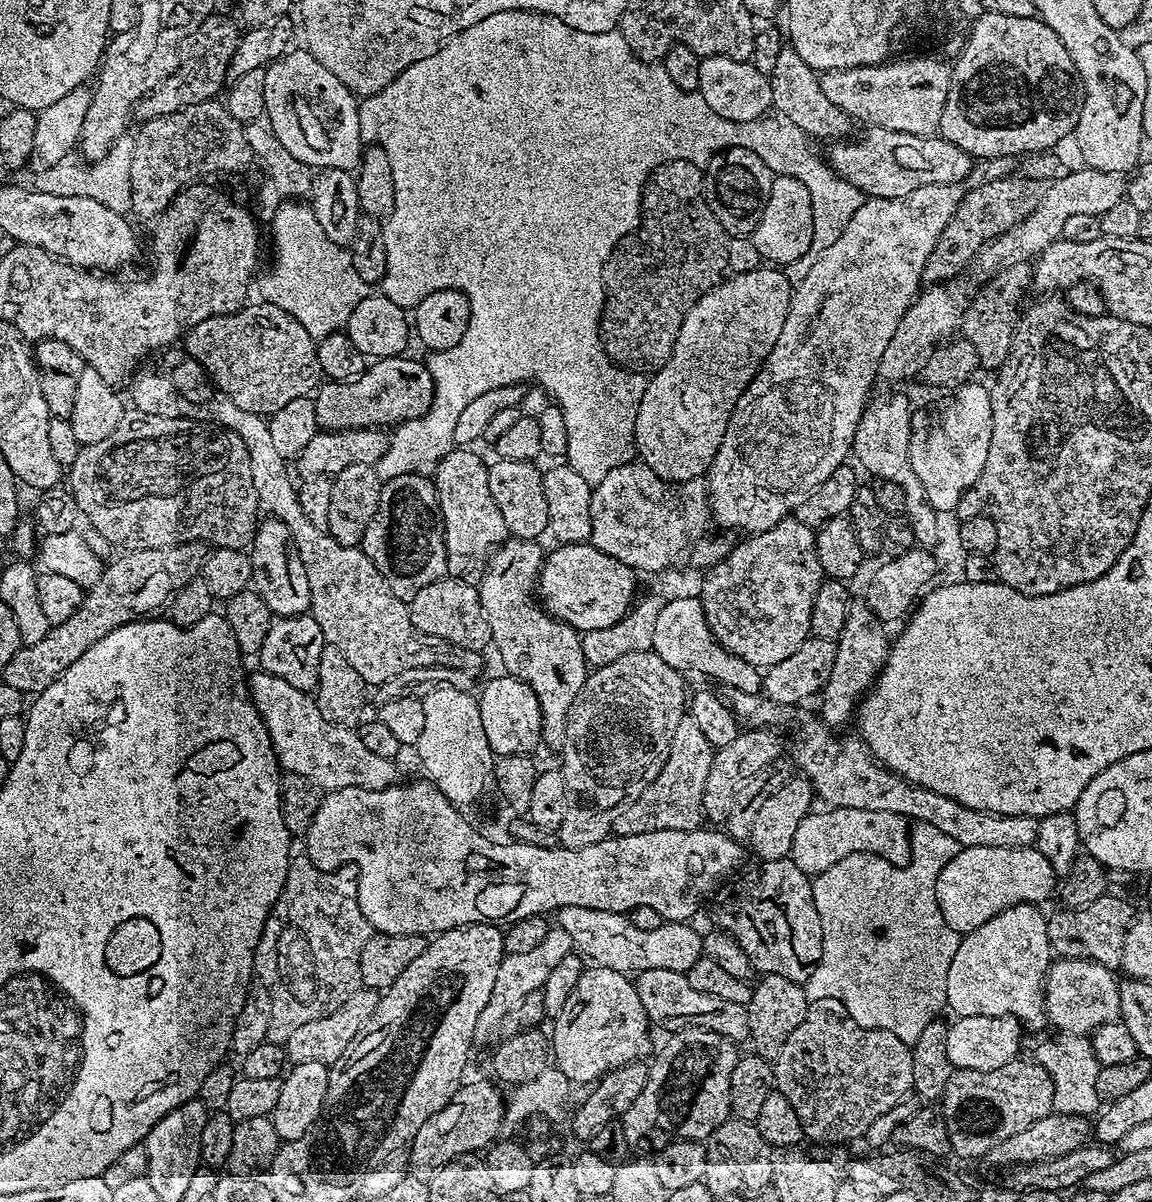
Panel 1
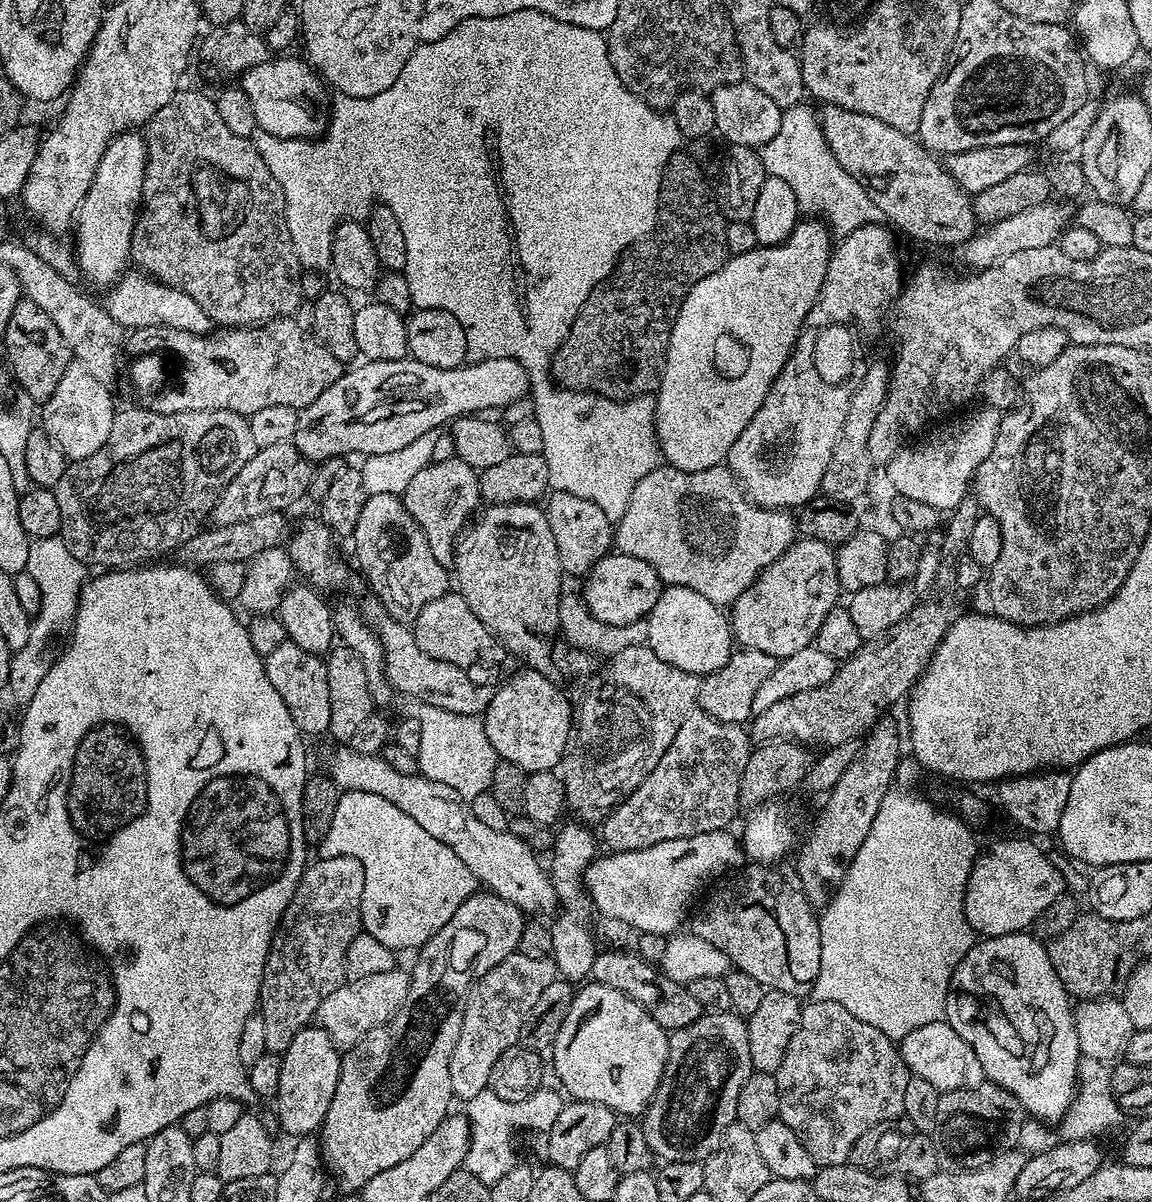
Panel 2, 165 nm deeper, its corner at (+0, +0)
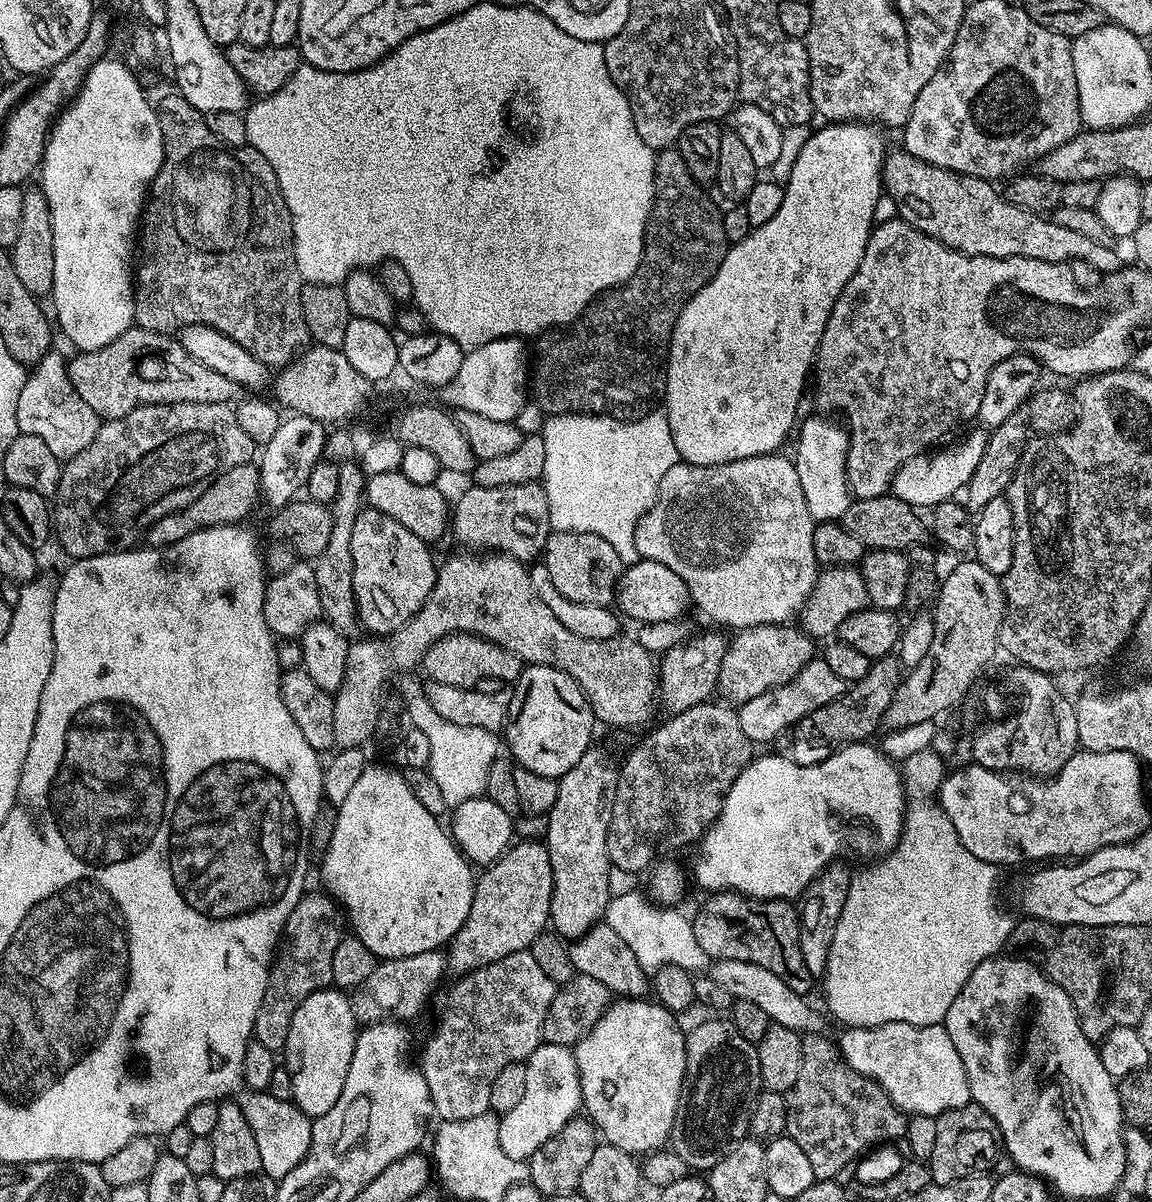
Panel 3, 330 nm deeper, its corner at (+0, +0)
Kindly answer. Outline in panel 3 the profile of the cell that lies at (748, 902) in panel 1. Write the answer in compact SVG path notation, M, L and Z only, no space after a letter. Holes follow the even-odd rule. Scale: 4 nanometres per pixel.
M714 892L708 901L691 917L694 935L709 961L733 960L754 962L770 974L782 978L790 990L808 994L814 984L806 961L802 959L802 946L798 946L800 917L795 903L787 900L753 900L740 892Z

